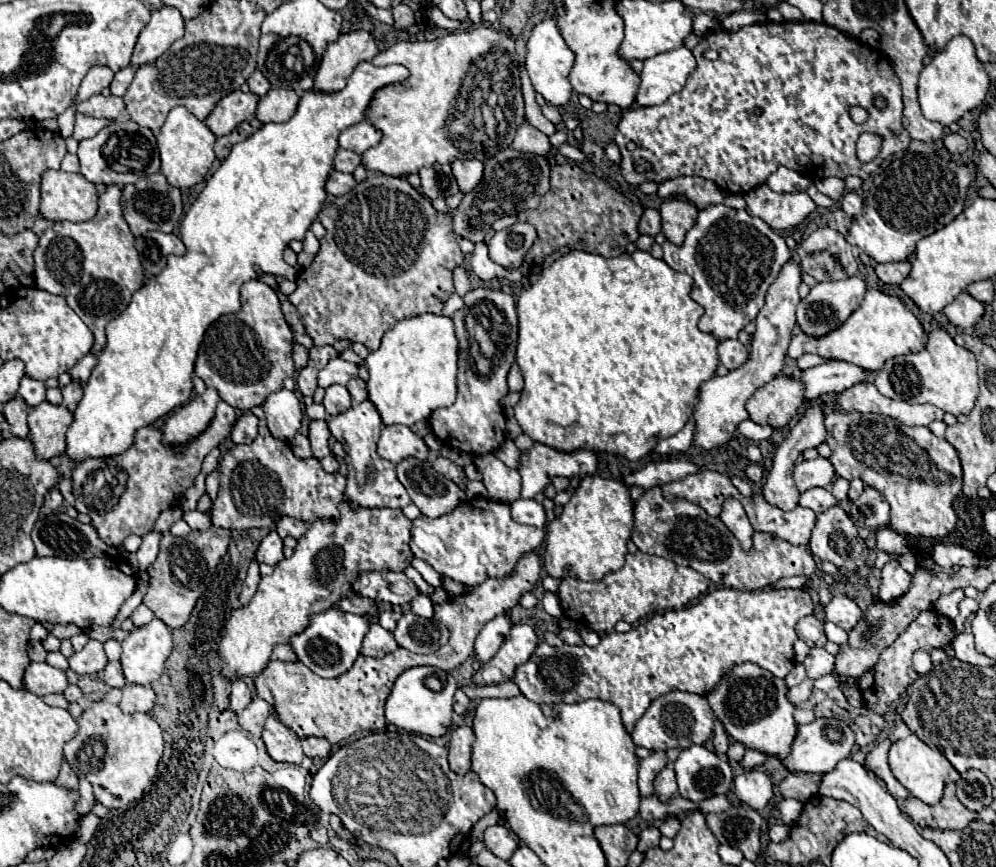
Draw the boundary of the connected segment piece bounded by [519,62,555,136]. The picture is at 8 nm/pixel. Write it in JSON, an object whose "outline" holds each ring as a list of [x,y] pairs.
{"outline":[[[519,62],[519,78],[521,78],[521,90],[523,90],[523,96],[525,96],[525,116],[527,116],[527,122],[533,124],[537,130],[541,130],[543,134],[551,134],[549,128],[555,128],[543,114],[541,114],[541,108],[537,106],[535,102],[535,90],[527,78],[527,72],[523,68],[523,62]]]}

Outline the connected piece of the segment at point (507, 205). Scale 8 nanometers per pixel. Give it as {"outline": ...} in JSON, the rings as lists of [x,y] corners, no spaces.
{"outline":[[[505,148],[499,154],[487,158],[485,176],[481,184],[477,184],[477,188],[467,192],[459,208],[453,210],[453,230],[461,238],[467,238],[471,242],[483,242],[487,230],[497,218],[505,214],[515,216],[521,210],[537,208],[541,196],[547,190],[549,190],[549,160],[537,154]]]}

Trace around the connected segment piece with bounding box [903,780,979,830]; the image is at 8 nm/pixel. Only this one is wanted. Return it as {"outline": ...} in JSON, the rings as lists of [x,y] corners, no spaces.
{"outline":[[[955,782],[945,784],[945,792],[939,804],[927,806],[917,798],[907,798],[903,804],[903,812],[911,818],[911,822],[921,828],[941,828],[941,830],[963,830],[969,822],[977,820],[979,814],[965,808],[955,794]]]}

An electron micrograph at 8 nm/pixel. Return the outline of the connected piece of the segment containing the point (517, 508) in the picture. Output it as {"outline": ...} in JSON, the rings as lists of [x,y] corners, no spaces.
{"outline":[[[519,498],[517,502],[511,504],[511,516],[519,524],[537,526],[537,528],[543,528],[547,522],[543,504],[535,502],[535,500],[525,500],[525,498]]]}

